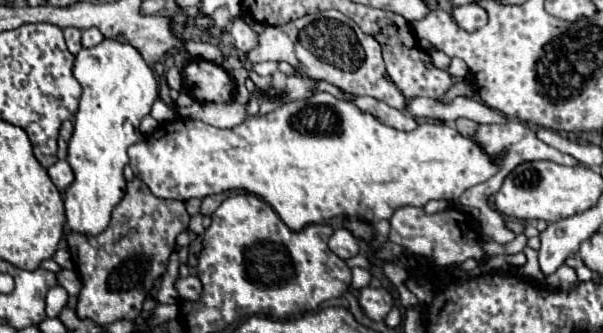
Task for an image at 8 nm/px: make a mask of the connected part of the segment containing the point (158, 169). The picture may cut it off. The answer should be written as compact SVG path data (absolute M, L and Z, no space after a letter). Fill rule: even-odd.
M316 92L306 100L286 102L266 116L248 116L230 130L214 128L192 118L164 122L138 144L130 146L128 158L134 176L158 198L186 202L226 190L246 190L266 200L292 230L302 230L306 224L320 224L334 216L356 214L368 222L378 222L390 218L402 206L422 208L428 200L456 202L466 188L486 182L498 172L498 164L474 140L458 134L454 126L422 122L412 132L400 132L360 112L352 102L338 100L326 92Z

